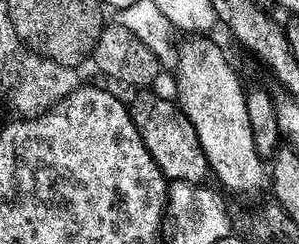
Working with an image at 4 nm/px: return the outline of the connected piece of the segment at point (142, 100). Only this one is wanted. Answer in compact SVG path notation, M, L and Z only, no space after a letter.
M141 94L131 102L131 113L133 122L141 133L143 144L166 179L174 183L201 184L205 182L205 177L210 177L209 162L205 159L205 153L201 151L193 125L176 101L168 102L157 94Z

